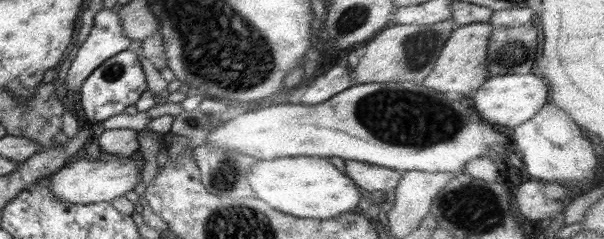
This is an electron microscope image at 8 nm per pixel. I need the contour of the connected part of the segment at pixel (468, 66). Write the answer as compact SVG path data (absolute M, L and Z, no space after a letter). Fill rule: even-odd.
M489 22L470 23L469 25L455 25L449 38L440 49L441 54L429 75L422 81L422 84L429 89L444 95L467 95L483 85L489 75L487 71L487 42L489 34L493 31Z

